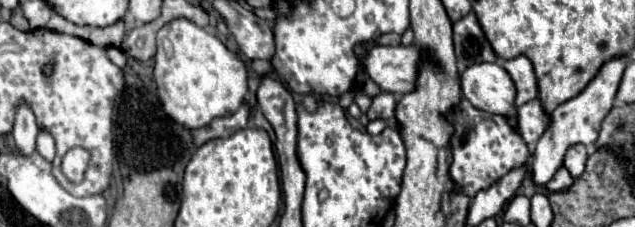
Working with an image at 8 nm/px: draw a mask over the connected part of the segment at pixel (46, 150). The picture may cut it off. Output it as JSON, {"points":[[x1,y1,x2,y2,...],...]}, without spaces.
{"points":[[39,127,37,151,39,151,47,161,53,161,53,157,55,157,55,139,51,137,51,133,49,133,45,127]]}

